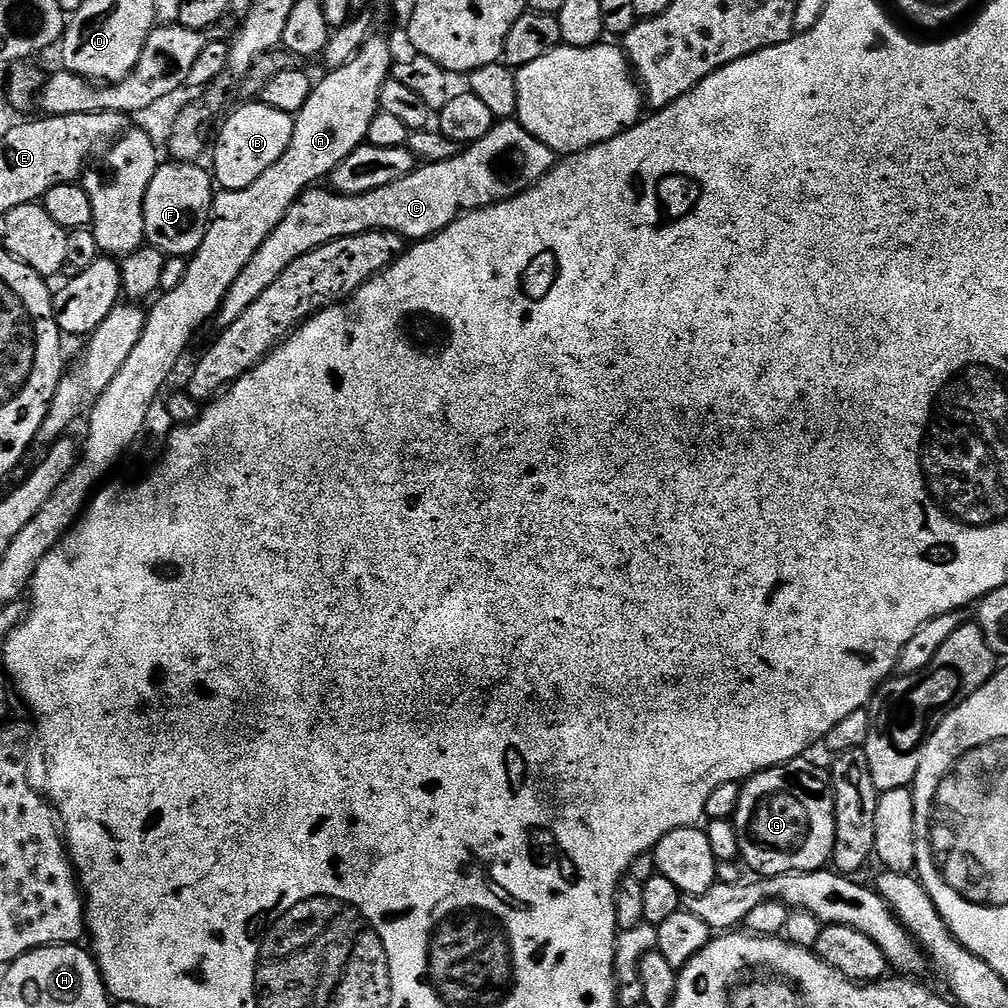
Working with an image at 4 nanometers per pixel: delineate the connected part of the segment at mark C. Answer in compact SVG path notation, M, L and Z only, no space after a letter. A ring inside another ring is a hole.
M501 120L493 123L492 128L478 142L467 145L459 156L437 164L421 163L416 171L390 186L382 186L373 192L361 196L341 196L328 192L309 190L290 206L286 218L266 242L246 262L242 274L234 278L234 286L226 294L218 313L219 327L226 329L294 262L301 252L309 248L318 248L322 242L337 240L339 236L354 236L361 232L383 230L397 232L412 242L426 240L437 232L450 226L465 212L477 212L492 204L501 204L503 200L522 194L535 184L558 163L557 153L546 146L534 134L521 126L519 120ZM308 232L316 232L311 236Z

